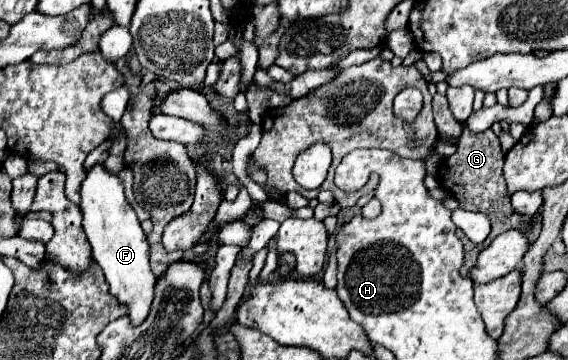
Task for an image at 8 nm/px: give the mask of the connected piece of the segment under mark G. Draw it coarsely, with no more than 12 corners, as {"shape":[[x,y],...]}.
{"shape":[[462,124],[456,152],[438,180],[460,208],[492,220],[488,244],[516,214],[502,176],[504,154],[492,130]]}

